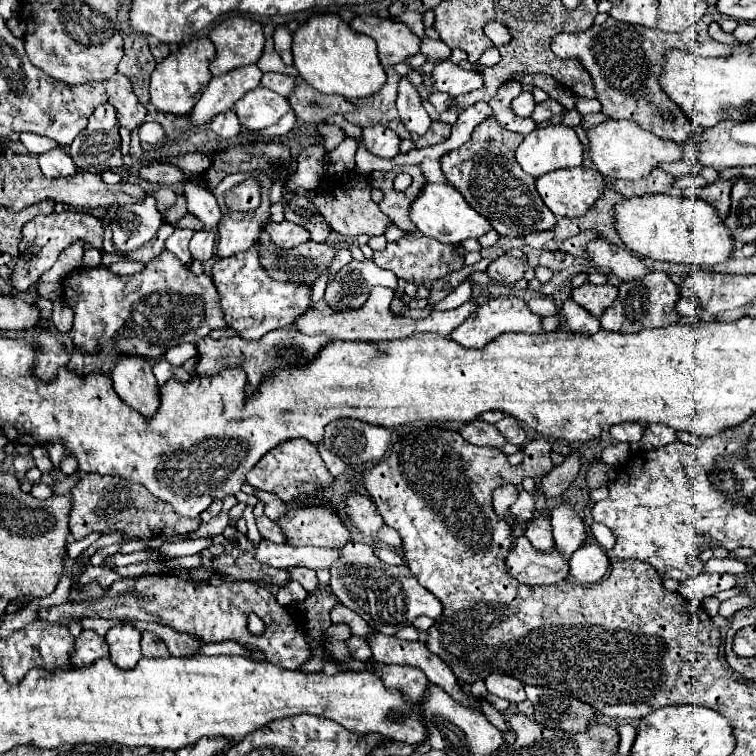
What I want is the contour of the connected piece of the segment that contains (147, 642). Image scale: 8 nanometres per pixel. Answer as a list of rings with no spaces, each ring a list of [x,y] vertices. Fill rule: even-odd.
[[[143,631],[141,647],[143,647],[143,657],[169,657],[167,645],[151,631]]]

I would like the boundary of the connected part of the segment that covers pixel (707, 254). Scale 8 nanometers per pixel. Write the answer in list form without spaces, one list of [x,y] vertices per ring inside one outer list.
[[[669,193],[623,199],[615,205],[613,227],[627,249],[657,261],[711,267],[727,261],[735,249],[735,241],[727,235],[727,227],[723,227],[715,207],[703,199],[677,197]]]

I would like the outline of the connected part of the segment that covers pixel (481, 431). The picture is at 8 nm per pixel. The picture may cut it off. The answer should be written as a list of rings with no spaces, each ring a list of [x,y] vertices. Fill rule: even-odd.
[[[475,419],[475,421],[467,423],[467,425],[463,425],[463,427],[459,429],[459,433],[463,435],[465,441],[469,441],[469,443],[473,443],[473,445],[495,447],[495,449],[499,449],[499,451],[505,453],[505,455],[513,455],[513,453],[517,453],[517,451],[521,449],[519,445],[509,443],[509,441],[499,433],[499,429],[497,429],[495,425],[489,425],[489,423],[485,423],[483,419]]]

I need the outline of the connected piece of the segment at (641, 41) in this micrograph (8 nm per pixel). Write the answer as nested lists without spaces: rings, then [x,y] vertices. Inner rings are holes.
[[[611,17],[603,25],[593,25],[583,33],[559,33],[551,43],[551,51],[557,57],[581,59],[583,67],[593,79],[597,101],[609,119],[631,119],[641,129],[651,131],[657,137],[683,143],[695,131],[695,123],[691,123],[687,113],[683,113],[681,107],[677,107],[659,85],[663,57],[671,49],[681,49],[705,57],[729,57],[735,49],[739,49],[739,43],[715,41],[705,31],[701,33],[695,27],[691,33],[663,33],[631,23],[619,23]]]

